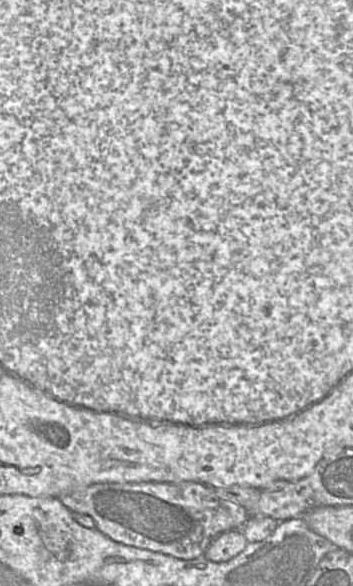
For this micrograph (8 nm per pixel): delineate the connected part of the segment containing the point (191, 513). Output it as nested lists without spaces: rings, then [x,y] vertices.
[[[199,482],[181,483],[95,483],[57,497],[71,512],[92,517],[95,527],[110,539],[124,545],[160,552],[183,560],[193,560],[202,555],[210,543],[222,533],[242,529],[251,516],[243,506],[219,497],[212,487]]]

